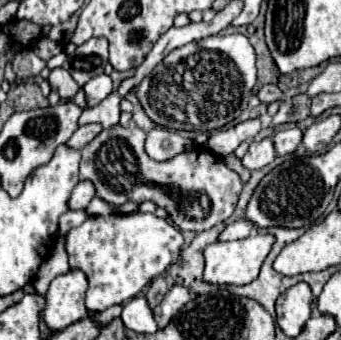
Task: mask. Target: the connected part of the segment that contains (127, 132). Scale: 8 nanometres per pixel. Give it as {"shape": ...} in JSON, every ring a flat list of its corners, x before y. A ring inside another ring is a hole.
{"shape":[[113,125,103,129,89,145,81,149,81,181,93,181,97,197,107,201,113,207,119,207,127,201,143,203,153,201,157,207,165,209,169,221,181,231,207,231,223,223,237,205,241,193,241,179,231,171,221,157,213,157,207,149,191,149,179,153,169,161,153,161,143,149,145,133,139,127,121,127],[177,195,189,195,195,201,195,213,181,213,177,209]]}

